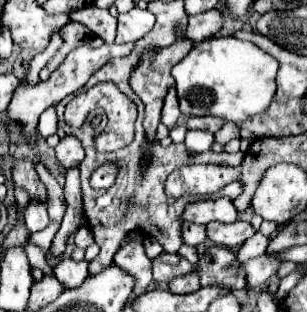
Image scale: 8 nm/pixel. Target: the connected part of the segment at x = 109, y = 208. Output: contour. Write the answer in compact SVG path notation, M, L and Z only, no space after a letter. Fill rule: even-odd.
M133 54L129 58L117 58L117 60L111 60L107 66L99 68L99 72L93 74L93 82L99 82L99 80L111 80L117 84L117 88L127 94L135 104L137 104L137 128L135 128L135 140L125 148L125 166L123 162L119 162L119 173L113 184L113 188L101 192L101 190L93 190L91 184L89 184L89 178L93 174L93 170L97 166L101 166L105 160L121 160L119 156L115 154L97 154L95 146L93 146L93 140L89 136L87 130L75 130L75 128L69 128L67 122L63 120L63 106L61 110L57 110L57 116L59 116L59 126L81 140L83 148L85 148L85 160L83 164L79 166L81 170L81 186L83 186L83 212L85 212L85 218L89 222L89 228L93 230L95 234L95 242L101 246L101 252L99 256L89 262L89 276L95 276L99 274L103 268L107 268L109 264L113 264L113 254L117 252L121 240L133 232L133 230L141 230L145 232L147 236L155 238L161 246L163 246L163 252L173 252L177 254L179 248L183 246L183 240L181 240L181 224L183 224L183 212L185 212L185 198L169 198L165 192L163 192L163 186L165 186L165 180L167 176L179 168L179 166L187 166L187 164L221 164L221 166L237 166L241 164L243 160L243 152L235 152L235 154L227 154L227 152L201 152L201 154L195 154L195 152L187 152L184 143L174 144L171 143L168 147L163 147L161 144L149 144L147 138L145 138L145 128L143 128L144 109L143 102L131 92L129 88L129 68L133 68L133 64L137 64L139 60L139 54Z

